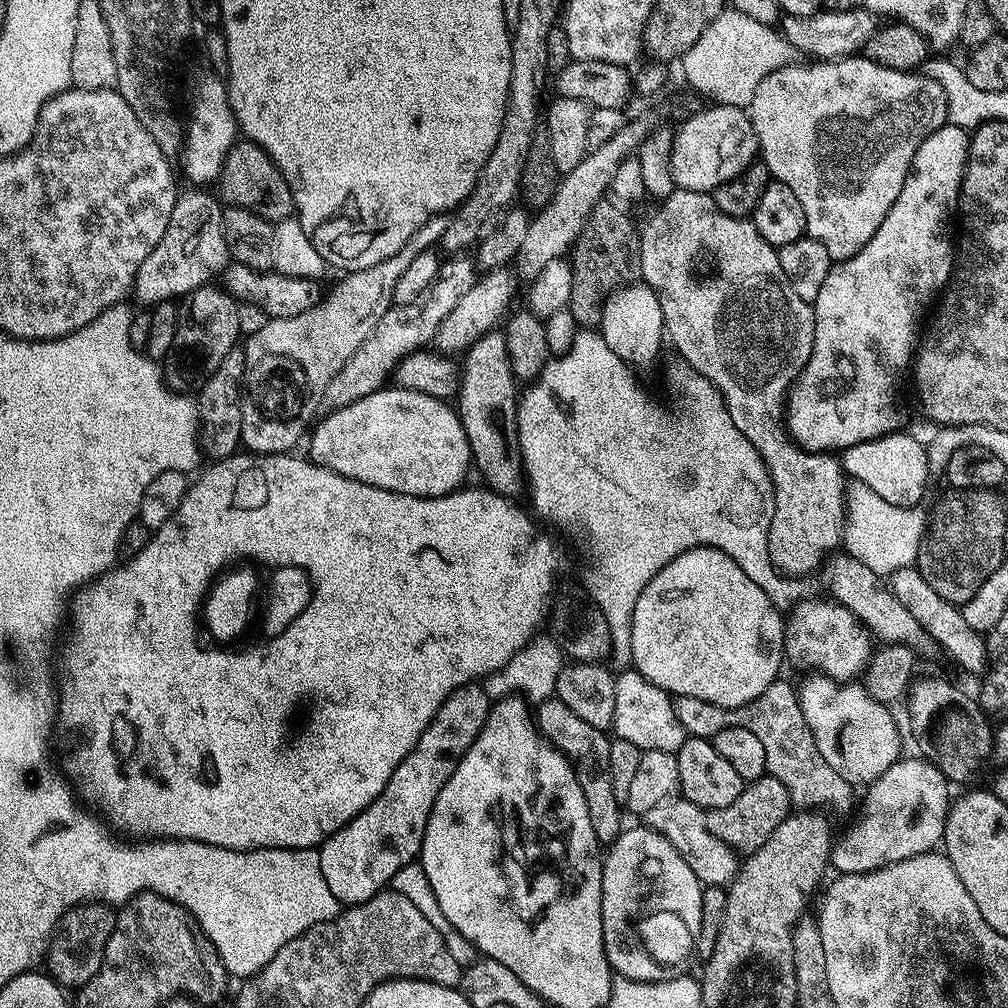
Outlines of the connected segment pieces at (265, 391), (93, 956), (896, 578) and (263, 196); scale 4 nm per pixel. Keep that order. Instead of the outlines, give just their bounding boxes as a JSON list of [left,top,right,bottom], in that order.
[[240,215,446,454],[47,904,116,990],[890,566,988,677],[216,140,295,224]]

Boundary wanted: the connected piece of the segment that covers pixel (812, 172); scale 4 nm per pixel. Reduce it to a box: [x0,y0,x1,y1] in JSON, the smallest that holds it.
[750,54,948,262]

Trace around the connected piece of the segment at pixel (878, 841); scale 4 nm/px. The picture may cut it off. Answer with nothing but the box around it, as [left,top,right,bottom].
[830,758,950,874]

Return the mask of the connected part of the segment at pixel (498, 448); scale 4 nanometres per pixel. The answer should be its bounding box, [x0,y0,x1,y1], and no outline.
[454,331,525,498]

